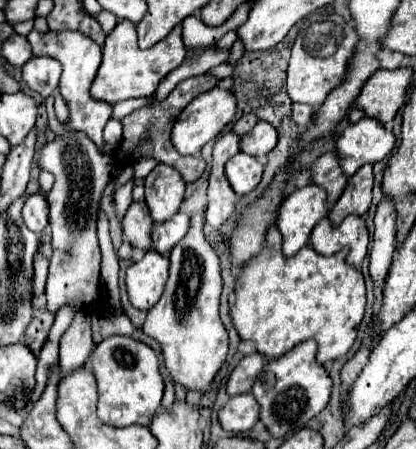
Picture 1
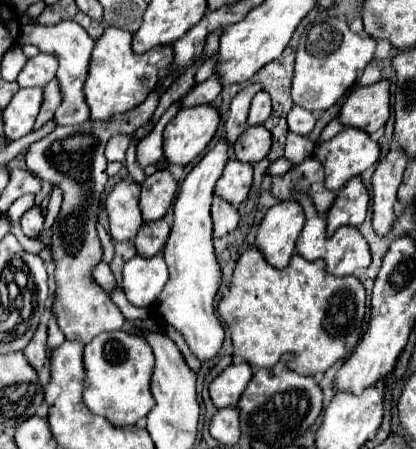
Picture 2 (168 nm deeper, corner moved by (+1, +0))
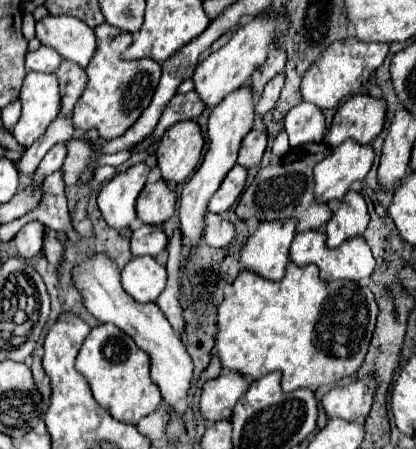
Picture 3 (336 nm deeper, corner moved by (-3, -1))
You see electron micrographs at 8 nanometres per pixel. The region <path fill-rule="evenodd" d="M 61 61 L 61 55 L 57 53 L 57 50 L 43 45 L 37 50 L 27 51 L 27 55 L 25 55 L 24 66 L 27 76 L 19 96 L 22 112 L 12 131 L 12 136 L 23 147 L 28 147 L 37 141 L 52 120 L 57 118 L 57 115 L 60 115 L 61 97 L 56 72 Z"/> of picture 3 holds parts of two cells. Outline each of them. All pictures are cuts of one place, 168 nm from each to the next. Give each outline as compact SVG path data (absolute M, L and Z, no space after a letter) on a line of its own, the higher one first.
M42 45L37 50L27 51L24 66L26 73L44 71L44 73L53 74L57 72L61 61L61 55L57 50Z
M27 73L19 99L22 112L13 128L12 136L23 147L28 147L60 115L61 97L56 73Z

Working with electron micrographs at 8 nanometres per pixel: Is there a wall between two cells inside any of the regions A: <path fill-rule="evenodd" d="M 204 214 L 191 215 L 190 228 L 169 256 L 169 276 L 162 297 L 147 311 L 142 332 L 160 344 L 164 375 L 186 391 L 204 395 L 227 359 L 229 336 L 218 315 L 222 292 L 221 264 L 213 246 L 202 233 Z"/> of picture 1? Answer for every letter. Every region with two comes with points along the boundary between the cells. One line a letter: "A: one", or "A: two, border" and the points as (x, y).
A: one

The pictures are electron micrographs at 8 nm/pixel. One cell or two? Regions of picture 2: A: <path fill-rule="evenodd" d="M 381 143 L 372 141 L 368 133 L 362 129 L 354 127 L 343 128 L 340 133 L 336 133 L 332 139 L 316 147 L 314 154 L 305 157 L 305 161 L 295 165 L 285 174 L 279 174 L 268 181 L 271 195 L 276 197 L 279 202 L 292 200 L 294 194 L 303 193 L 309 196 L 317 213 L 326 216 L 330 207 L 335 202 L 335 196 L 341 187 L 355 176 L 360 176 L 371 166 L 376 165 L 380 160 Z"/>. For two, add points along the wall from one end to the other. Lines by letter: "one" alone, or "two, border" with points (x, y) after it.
A: two, border (314, 154), (314, 157), (322, 165), (324, 172), (323, 185), (336, 193)

